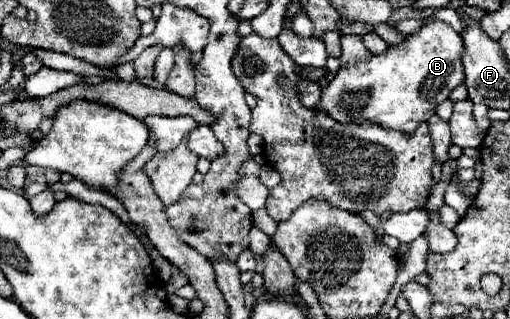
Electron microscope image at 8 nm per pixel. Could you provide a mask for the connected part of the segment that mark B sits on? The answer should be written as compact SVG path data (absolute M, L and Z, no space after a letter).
M426 19L424 25L416 33L406 35L402 43L390 45L384 53L372 55L368 61L350 61L342 67L324 89L318 109L336 121L360 123L368 119L388 129L412 133L434 115L436 107L446 101L450 91L462 81L462 37L448 23Z

